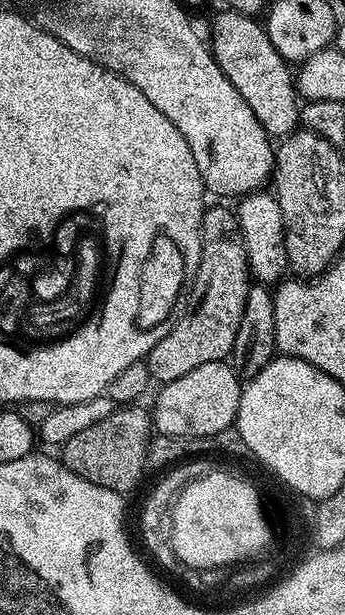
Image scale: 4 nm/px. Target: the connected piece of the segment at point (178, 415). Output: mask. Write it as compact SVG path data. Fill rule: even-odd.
M218 360L217 362L205 362L205 366L197 366L197 370L189 370L189 374L183 374L173 382L162 385L160 392L155 396L155 408L153 407L153 428L161 435L192 436L215 438L218 432L223 432L234 425L235 415L241 402L243 384L238 372L230 363Z

